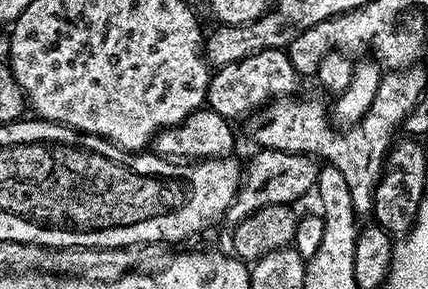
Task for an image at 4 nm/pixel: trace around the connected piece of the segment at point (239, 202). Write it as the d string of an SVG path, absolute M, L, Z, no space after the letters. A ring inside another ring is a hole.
M260 149L259 154L251 158L251 163L246 163L241 174L241 185L235 191L235 199L228 207L225 218L228 223L234 224L245 220L257 208L265 208L269 204L285 204L291 206L298 198L310 195L317 184L320 163L310 154L294 154L284 150Z

